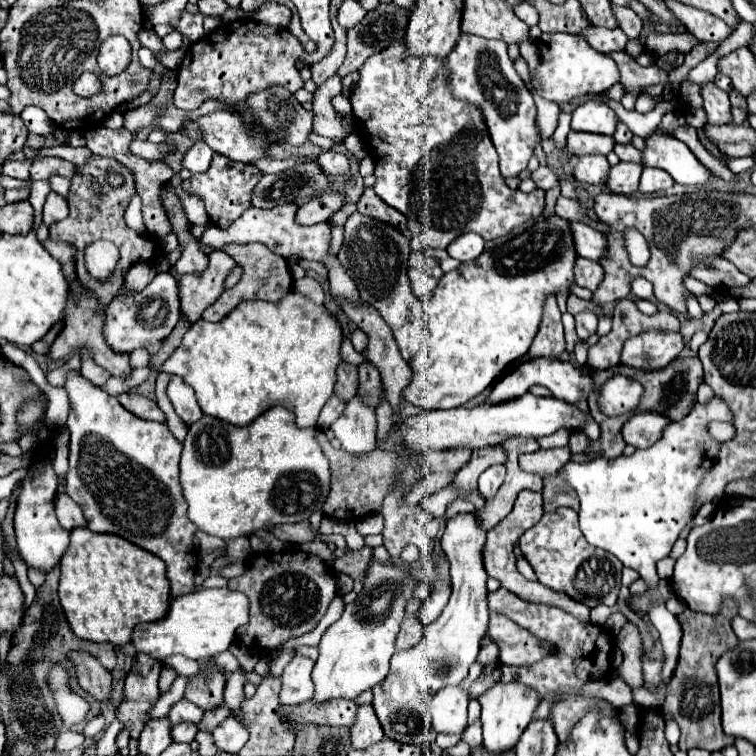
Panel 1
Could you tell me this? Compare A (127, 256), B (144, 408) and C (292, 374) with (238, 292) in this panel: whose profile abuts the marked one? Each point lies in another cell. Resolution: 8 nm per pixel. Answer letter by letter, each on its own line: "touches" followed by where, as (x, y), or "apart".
A: apart
B: apart
C: touches (245, 302)

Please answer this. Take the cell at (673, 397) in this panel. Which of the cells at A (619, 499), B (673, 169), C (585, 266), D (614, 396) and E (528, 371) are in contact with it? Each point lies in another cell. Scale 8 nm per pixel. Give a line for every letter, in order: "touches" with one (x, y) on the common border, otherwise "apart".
A: touches (685, 416)
B: apart
C: apart
D: touches (630, 378)
E: touches (592, 381)

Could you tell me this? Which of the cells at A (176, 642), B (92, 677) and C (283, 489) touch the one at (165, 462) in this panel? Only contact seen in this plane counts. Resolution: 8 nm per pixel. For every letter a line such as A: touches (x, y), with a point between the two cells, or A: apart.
A: touches (181, 594)
B: apart
C: touches (181, 490)

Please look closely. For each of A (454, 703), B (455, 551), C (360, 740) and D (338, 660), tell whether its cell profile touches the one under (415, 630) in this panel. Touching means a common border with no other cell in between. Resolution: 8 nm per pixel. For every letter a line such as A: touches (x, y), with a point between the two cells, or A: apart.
A: apart
B: touches (415, 644)
C: apart
D: touches (397, 633)

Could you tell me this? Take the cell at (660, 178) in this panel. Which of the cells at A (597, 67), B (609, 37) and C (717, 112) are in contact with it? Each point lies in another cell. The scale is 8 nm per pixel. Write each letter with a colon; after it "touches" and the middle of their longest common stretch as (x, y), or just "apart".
A: apart
B: apart
C: apart

